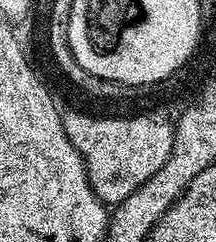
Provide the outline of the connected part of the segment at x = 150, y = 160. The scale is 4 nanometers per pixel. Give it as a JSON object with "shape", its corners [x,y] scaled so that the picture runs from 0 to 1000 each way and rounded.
{"shape":[[[315,479],[315,562],[352,579],[352,612],[407,645],[426,748],[444,785],[463,793],[468,826],[519,851],[560,843],[657,752],[676,752],[713,719],[713,702],[750,702],[750,669],[787,653],[796,632],[796,566],[778,558],[778,529],[759,512],[685,512],[685,496],[611,496],[611,512],[537,512],[537,496],[389,496],[389,479]]]}

